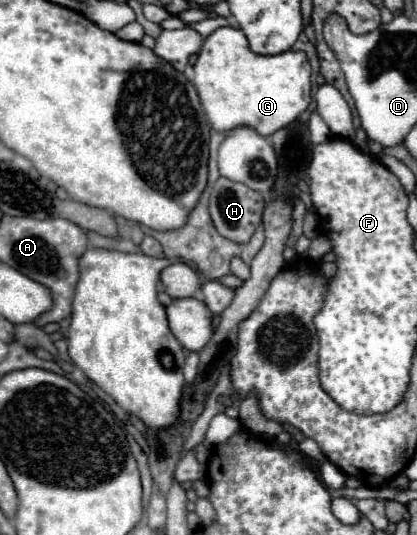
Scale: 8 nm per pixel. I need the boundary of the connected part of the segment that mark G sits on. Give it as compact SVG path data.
M221 27L215 33L211 33L197 57L195 63L195 87L201 99L201 105L207 113L207 119L215 131L227 133L237 127L251 127L259 135L269 137L275 131L291 125L307 107L309 107L309 83L311 85L311 67L307 55L303 51L283 51L279 55L257 55L249 49L249 41L241 29L233 27Z

